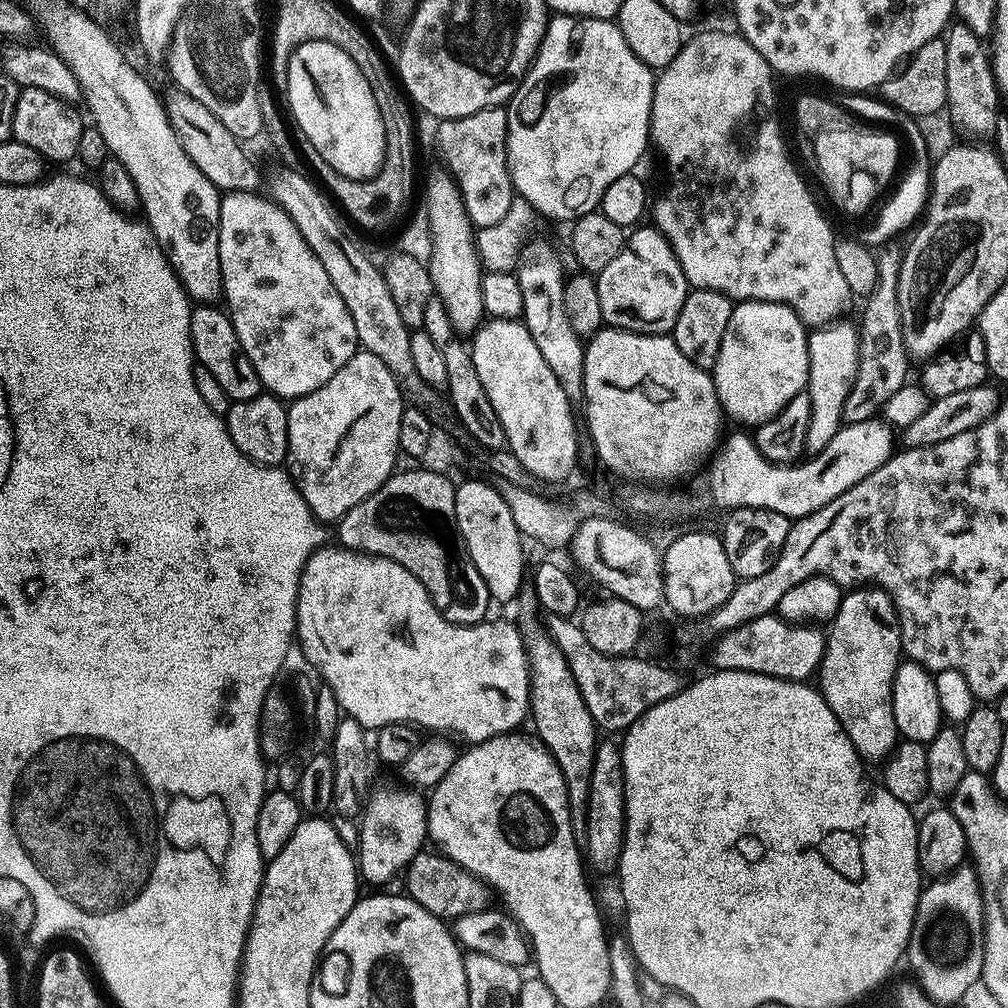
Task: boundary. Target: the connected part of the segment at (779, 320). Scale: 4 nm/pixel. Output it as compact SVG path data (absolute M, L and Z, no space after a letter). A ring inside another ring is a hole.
M742 300L733 307L716 364L710 370L720 407L744 424L764 424L808 386L808 332L789 304Z

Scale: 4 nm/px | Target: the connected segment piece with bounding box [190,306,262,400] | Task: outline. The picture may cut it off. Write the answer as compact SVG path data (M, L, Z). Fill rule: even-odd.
M193 307L190 318L190 338L192 339L192 355L196 364L206 366L214 379L226 390L231 400L249 400L261 395L262 385L250 358L242 350L238 342L238 334L232 325L227 311L220 308Z

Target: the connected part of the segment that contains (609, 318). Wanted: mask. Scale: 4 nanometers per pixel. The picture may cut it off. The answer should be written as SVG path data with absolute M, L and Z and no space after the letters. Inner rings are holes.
M637 227L627 237L618 258L614 258L614 262L610 262L610 266L596 276L596 285L605 325L658 336L671 333L678 322L678 314L682 310L682 302L686 302L690 285L671 242L659 228L644 227Z

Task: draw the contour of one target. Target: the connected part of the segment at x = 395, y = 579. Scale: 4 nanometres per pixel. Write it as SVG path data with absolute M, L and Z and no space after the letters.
M321 546L312 553L300 575L300 585L296 595L296 636L298 644L304 647L304 656L320 671L325 685L333 691L345 717L357 720L365 730L385 728L387 724L415 725L417 729L429 728L429 733L446 734L453 732L456 736L468 740L469 745L480 744L495 736L512 734L517 731L520 723L527 721L530 716L530 673L528 652L525 648L524 637L515 623L503 624L496 620L493 624L481 622L479 624L455 624L447 620L436 608L435 602L430 598L426 586L410 574L398 562L387 560L384 556L369 556L363 552L354 552L343 546L328 548Z

